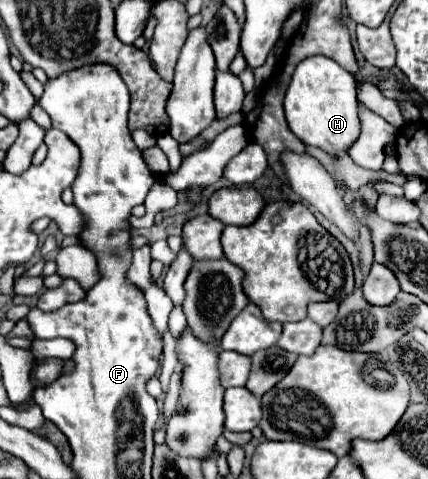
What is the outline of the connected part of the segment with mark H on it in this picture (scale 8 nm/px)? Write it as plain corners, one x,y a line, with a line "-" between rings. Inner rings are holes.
318,55
318,57
308,57
298,63
298,67
292,75
292,81
288,85
288,91
286,91
284,111
286,111
286,121
292,129
292,133
302,143
306,143
310,147
318,147
332,157
346,153
354,145
354,141
358,141
358,137
360,137
360,103
356,97
356,77
328,57

